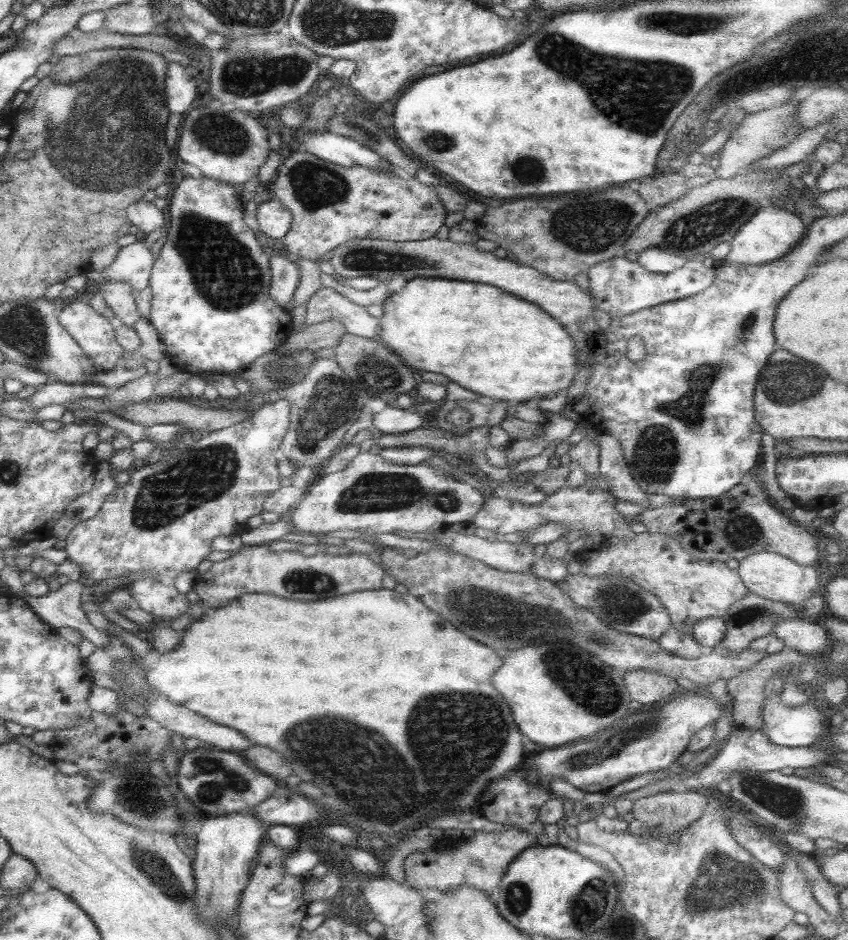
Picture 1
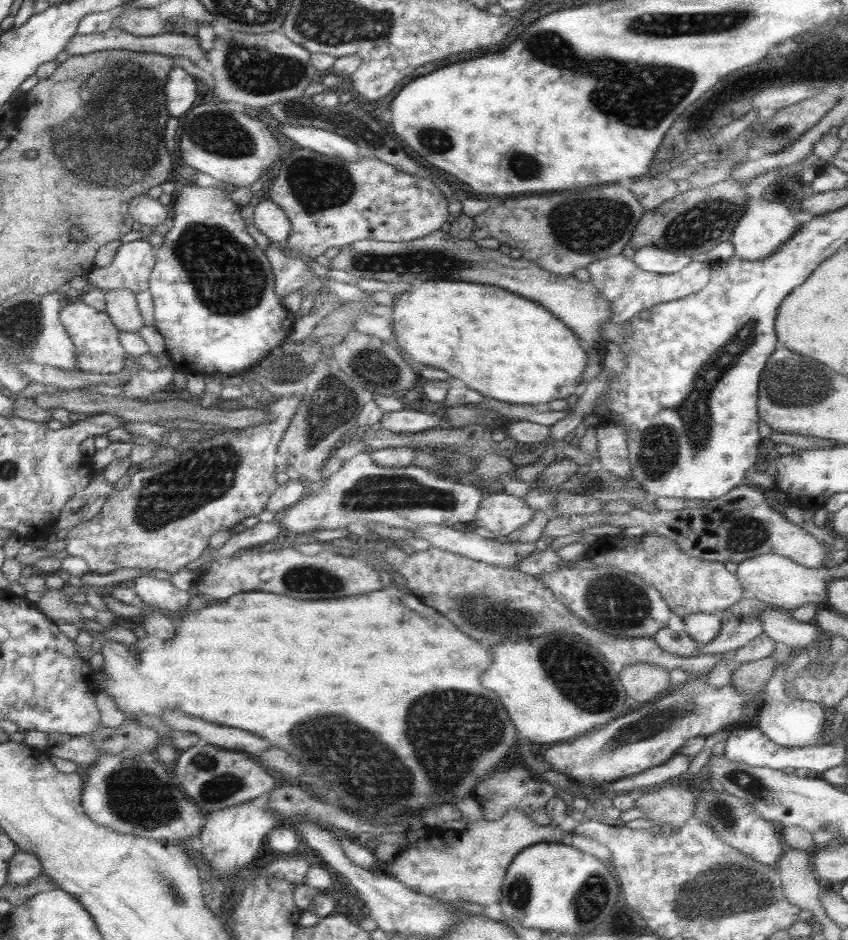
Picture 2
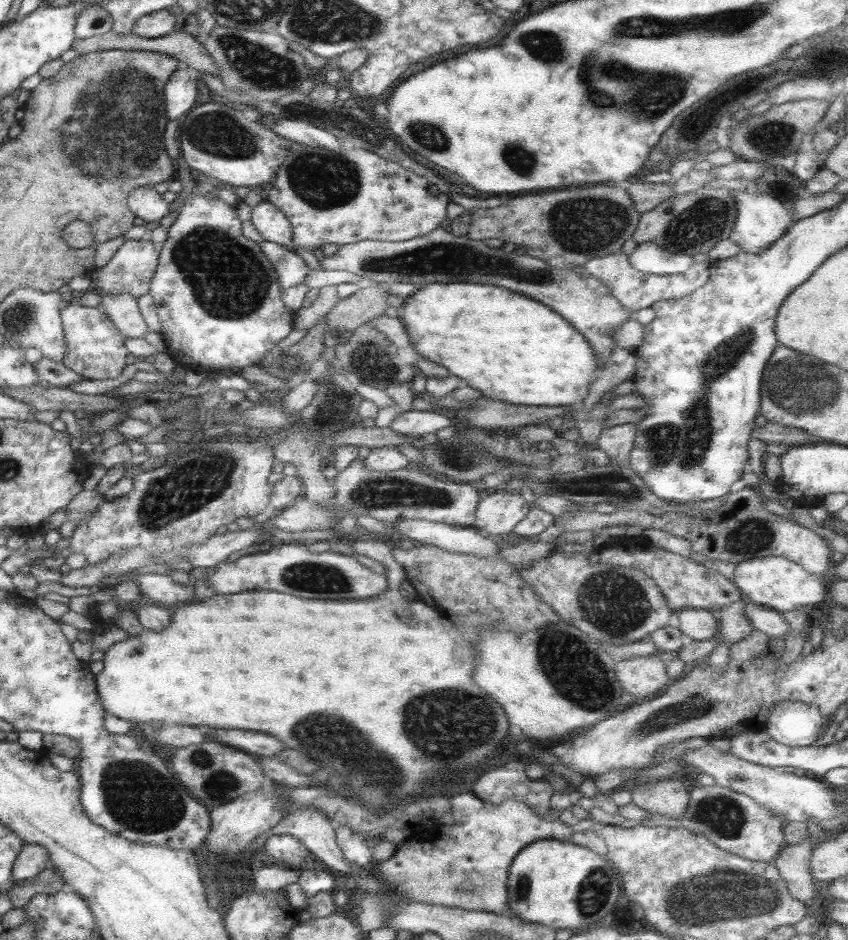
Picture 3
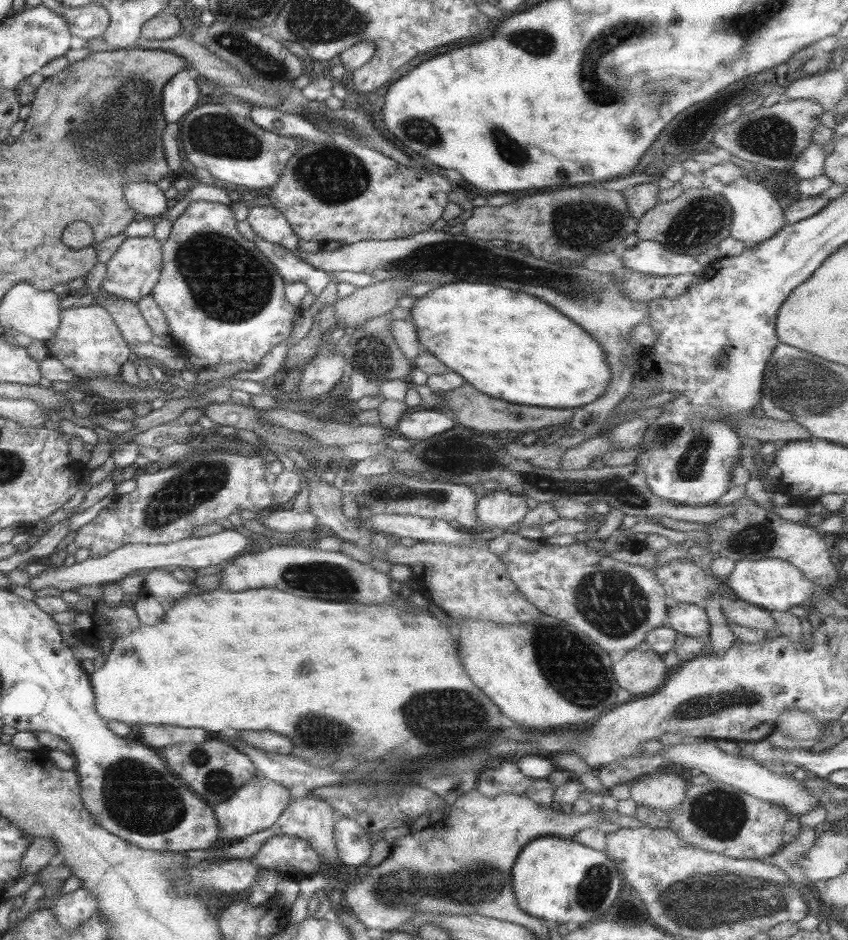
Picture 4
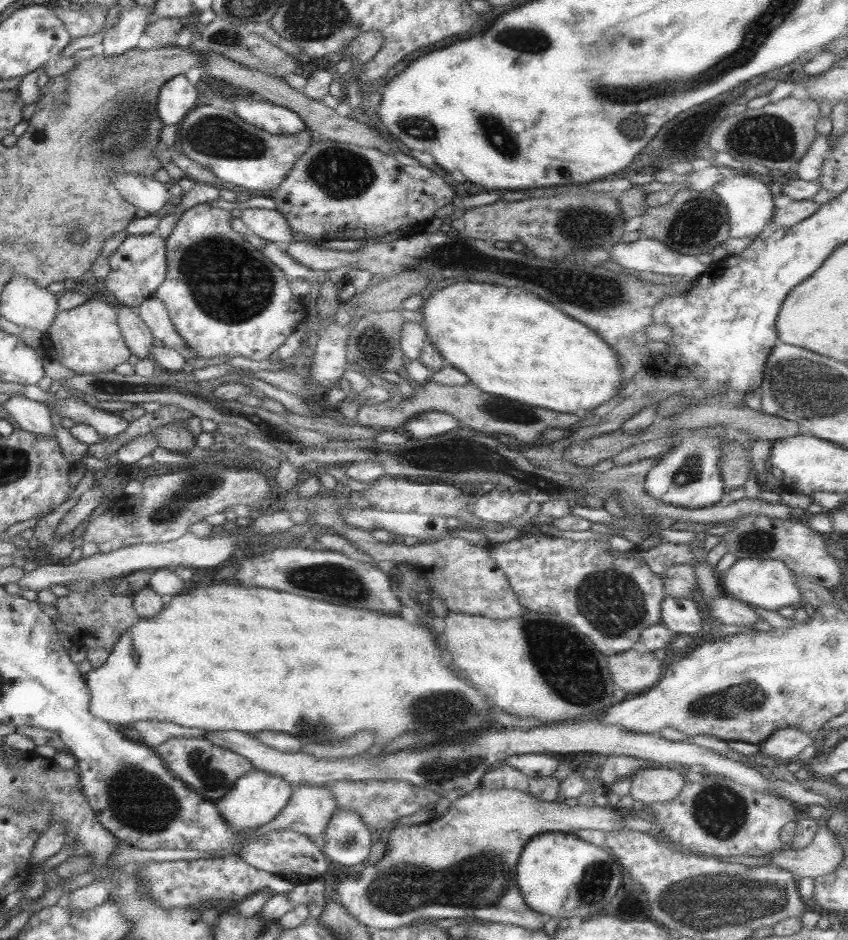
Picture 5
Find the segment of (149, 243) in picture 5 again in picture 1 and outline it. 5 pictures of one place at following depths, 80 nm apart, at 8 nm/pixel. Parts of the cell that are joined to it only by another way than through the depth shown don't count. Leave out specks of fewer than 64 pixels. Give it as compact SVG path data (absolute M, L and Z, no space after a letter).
M135 241L121 246L107 268L103 270L89 268L84 275L88 285L92 287L96 288L109 281L122 282L128 284L135 292L148 286L153 261L149 245L143 241Z

